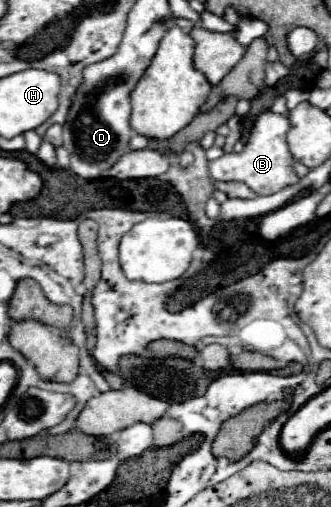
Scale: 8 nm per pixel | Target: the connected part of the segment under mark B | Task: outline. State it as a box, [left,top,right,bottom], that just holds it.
[209,111,299,195]

